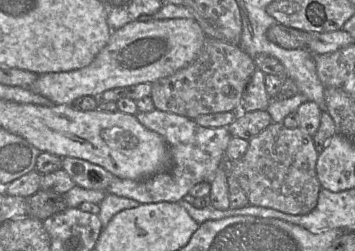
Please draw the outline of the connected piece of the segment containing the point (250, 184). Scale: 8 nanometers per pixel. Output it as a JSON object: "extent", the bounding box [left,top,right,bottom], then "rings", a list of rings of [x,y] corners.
{"extent":[228,122,322,215],"rings":[[[272,122],[249,140],[249,147],[240,159],[228,162],[228,172],[237,179],[250,204],[302,215],[316,207],[322,188],[316,174],[318,155],[312,136],[300,127],[290,129],[283,123]]]}

